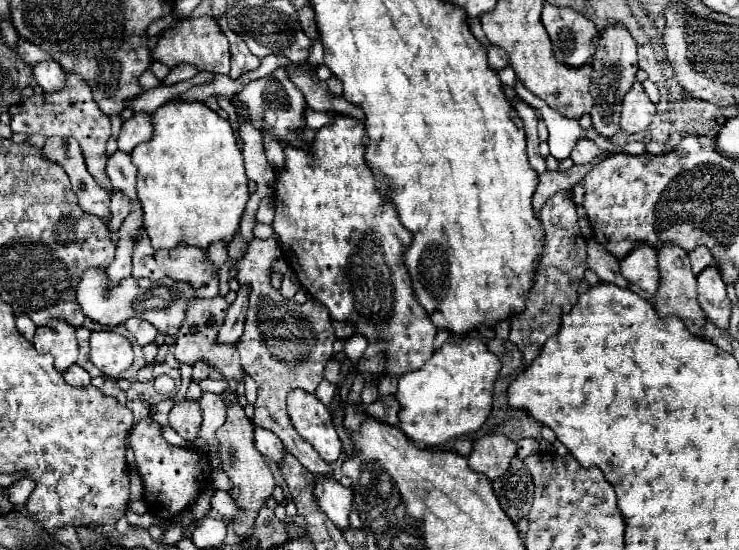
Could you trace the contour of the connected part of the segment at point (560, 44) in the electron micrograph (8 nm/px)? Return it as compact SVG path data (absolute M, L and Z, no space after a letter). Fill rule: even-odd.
M546 3L542 11L542 23L552 39L554 55L560 63L580 67L592 59L598 31L582 13Z

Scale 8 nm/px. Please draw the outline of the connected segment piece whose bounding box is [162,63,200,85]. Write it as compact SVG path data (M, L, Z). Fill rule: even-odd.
M180 63L180 65L176 65L176 67L168 73L168 77L166 77L162 83L164 83L164 85L172 85L172 83L178 83L178 81L188 81L188 79L196 77L198 73L200 73L200 71L196 71L194 65Z

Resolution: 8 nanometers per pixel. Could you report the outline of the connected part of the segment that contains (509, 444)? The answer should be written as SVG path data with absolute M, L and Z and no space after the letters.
M492 433L474 441L472 453L468 455L468 465L472 471L484 471L484 475L494 481L506 473L514 455L516 443L502 433Z

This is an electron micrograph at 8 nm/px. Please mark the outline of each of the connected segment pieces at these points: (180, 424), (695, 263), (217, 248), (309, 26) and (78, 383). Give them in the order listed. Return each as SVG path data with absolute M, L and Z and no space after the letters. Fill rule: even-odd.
M182 399L176 401L170 411L170 427L184 437L186 441L194 441L198 437L198 429L202 423L202 413L198 401Z
M696 247L696 249L690 253L690 261L692 261L692 271L694 271L694 275L698 275L702 269L706 269L708 265L712 265L714 257L708 253L708 249Z
M212 243L208 249L208 261L212 261L212 265L216 265L216 269L220 269L226 261L228 261L228 245L226 243Z
M304 7L298 11L298 19L300 19L300 25L304 29L304 33L310 37L310 39L318 39L318 29L316 29L316 21L314 21L314 9L312 7Z
M72 365L70 369L64 371L64 379L66 379L66 383L72 385L72 387L88 387L92 377L90 377L80 365Z

